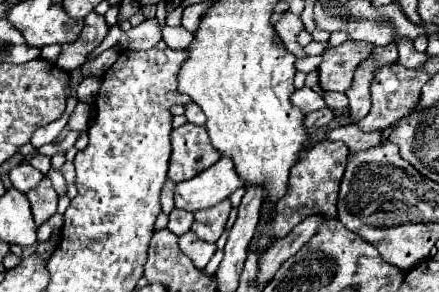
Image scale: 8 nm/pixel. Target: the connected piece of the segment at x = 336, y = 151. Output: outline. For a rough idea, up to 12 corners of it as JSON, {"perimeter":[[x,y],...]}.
{"perimeter":[[321,140],[291,168],[259,252],[309,214],[337,216],[349,156]]}

